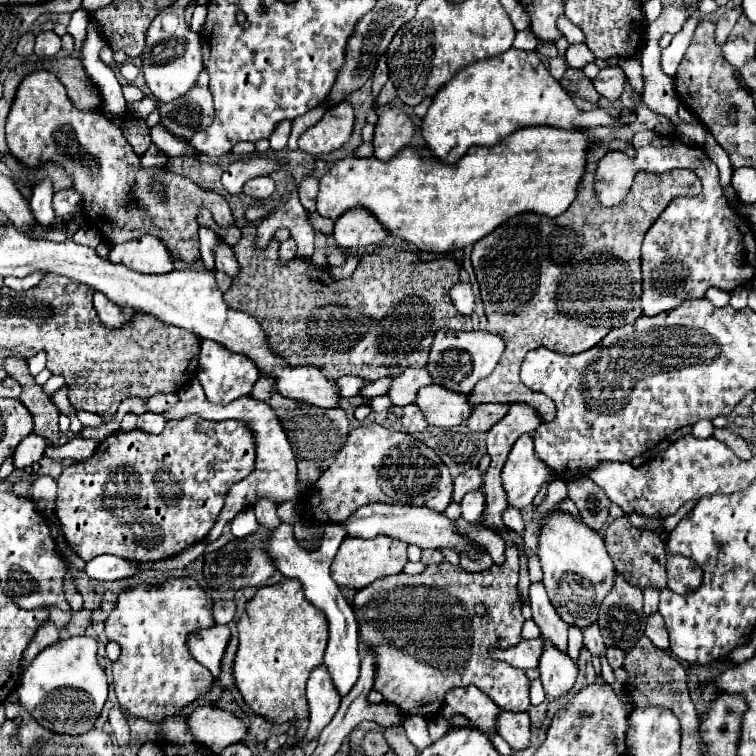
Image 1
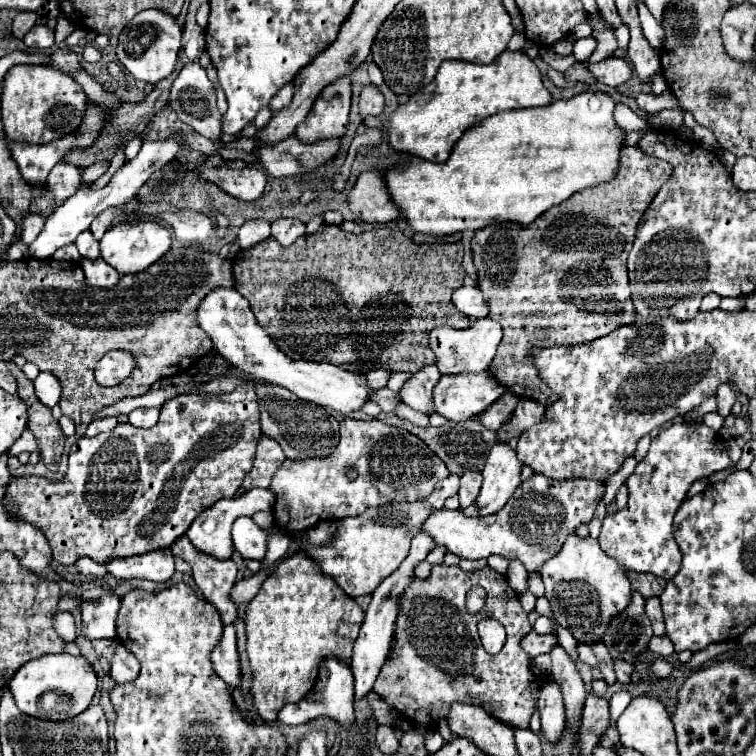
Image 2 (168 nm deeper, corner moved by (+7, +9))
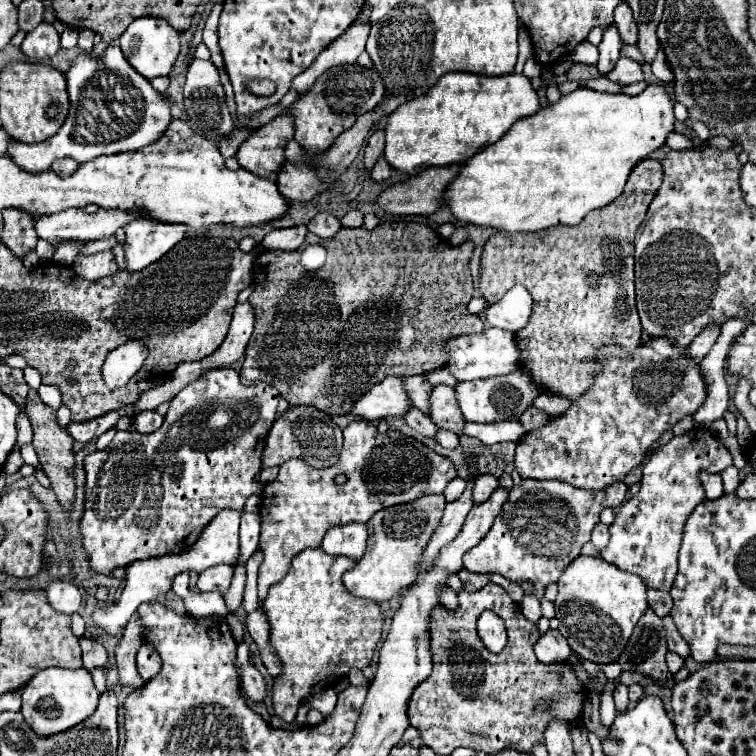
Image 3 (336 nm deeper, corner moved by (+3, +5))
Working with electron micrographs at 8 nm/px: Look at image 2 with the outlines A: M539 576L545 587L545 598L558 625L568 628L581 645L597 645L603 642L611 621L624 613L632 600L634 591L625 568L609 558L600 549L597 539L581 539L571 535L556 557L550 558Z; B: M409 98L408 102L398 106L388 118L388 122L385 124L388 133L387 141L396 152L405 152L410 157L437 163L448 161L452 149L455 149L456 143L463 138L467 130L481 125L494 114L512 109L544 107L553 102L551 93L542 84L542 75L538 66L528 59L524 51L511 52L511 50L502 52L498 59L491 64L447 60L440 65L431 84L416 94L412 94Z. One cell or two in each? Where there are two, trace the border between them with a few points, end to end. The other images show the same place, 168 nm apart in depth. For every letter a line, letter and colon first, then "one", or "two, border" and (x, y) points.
A: one
B: one

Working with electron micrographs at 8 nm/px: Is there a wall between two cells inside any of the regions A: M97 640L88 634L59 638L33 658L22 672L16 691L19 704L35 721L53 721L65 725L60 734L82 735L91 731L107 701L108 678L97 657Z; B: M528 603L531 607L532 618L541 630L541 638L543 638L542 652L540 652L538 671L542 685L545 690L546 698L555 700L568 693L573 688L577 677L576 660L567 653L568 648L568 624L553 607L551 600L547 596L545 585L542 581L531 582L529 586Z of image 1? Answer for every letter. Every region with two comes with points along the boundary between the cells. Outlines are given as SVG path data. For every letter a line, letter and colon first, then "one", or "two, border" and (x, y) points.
A: one
B: two, border (543, 638), (548, 638), (565, 650)

